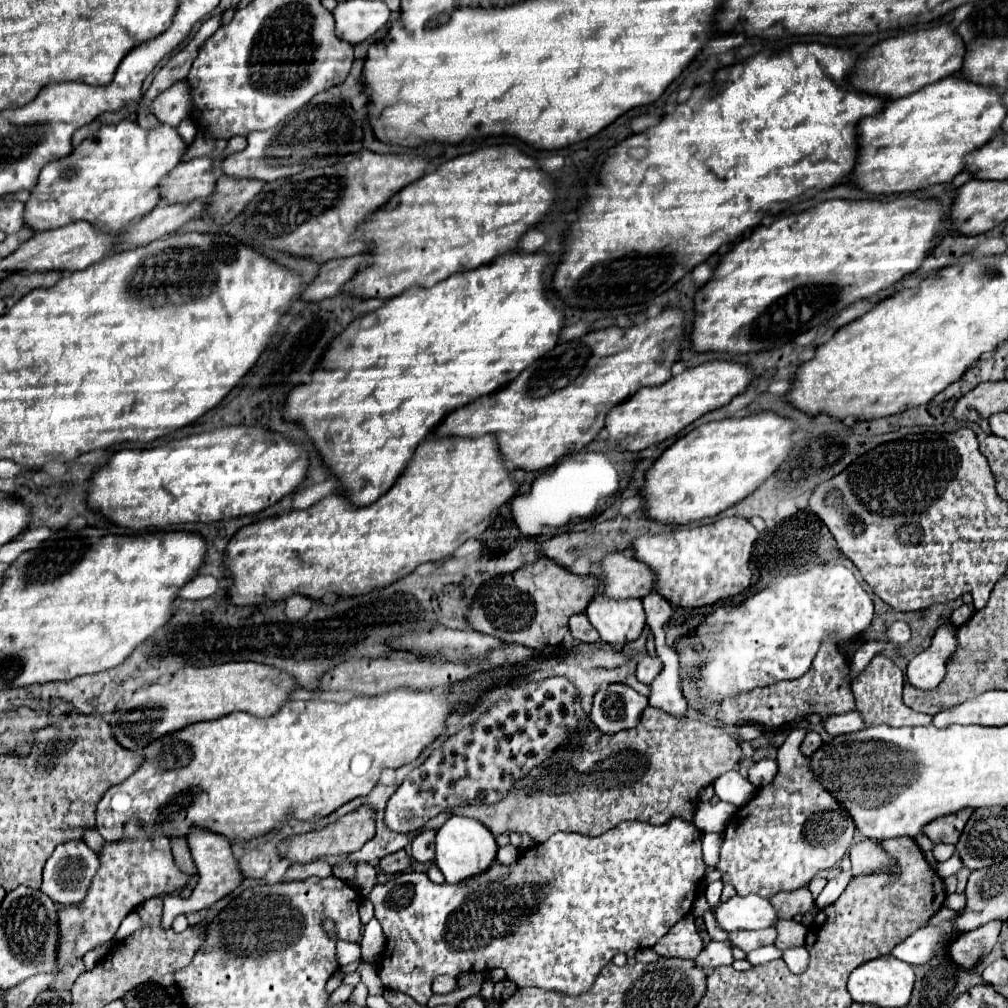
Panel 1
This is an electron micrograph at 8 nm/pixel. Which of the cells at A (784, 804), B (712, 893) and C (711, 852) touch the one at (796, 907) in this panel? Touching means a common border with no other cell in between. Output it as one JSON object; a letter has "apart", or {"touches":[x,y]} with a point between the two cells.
{"A":{"touches":[787,890]},"B":"apart","C":"apart"}

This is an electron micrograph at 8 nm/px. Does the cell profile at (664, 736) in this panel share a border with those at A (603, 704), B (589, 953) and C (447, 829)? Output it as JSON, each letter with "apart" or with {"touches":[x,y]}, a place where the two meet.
{"A":{"touches":[617,731]},"B":{"touches":[614,827]},"C":{"touches":[478,821]}}

